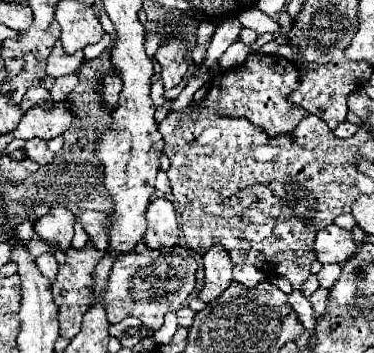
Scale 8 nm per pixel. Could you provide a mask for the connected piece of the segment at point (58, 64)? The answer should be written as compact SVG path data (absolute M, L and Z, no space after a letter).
M57 41L51 55L49 55L49 75L51 77L61 77L61 75L71 75L77 73L79 67L83 65L85 57L83 51L75 51L73 55L67 55L61 47L61 43Z

